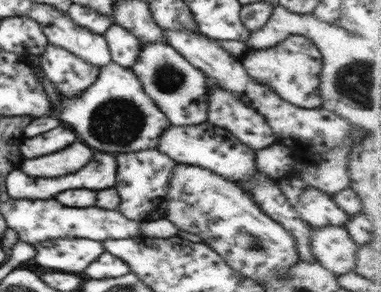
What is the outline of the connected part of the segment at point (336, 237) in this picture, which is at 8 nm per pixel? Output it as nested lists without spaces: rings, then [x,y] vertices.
[[[311,225],[311,251],[315,259],[337,276],[353,271],[360,247],[342,226]]]

